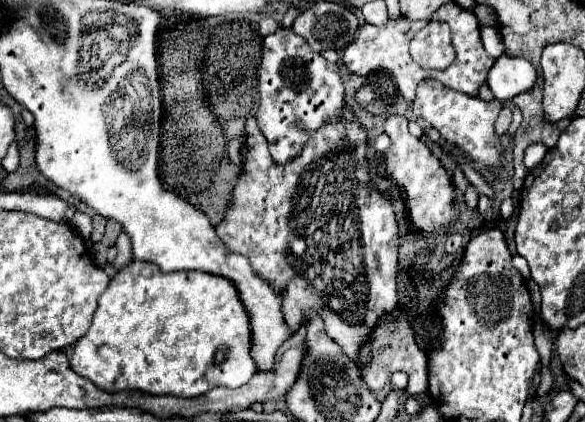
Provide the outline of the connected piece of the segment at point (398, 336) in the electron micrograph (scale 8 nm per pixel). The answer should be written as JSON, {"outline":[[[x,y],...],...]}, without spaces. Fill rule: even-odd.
{"outline":[[[397,309],[389,319],[381,321],[379,327],[373,331],[369,345],[365,347],[365,351],[361,353],[365,355],[365,359],[369,359],[371,365],[363,365],[363,379],[367,381],[369,389],[379,393],[383,389],[383,385],[389,381],[391,373],[395,371],[405,371],[409,375],[409,395],[417,395],[423,393],[429,387],[429,375],[427,375],[427,355],[417,347],[415,339],[413,339],[413,329],[409,327],[407,319],[405,319],[405,311]]]}

